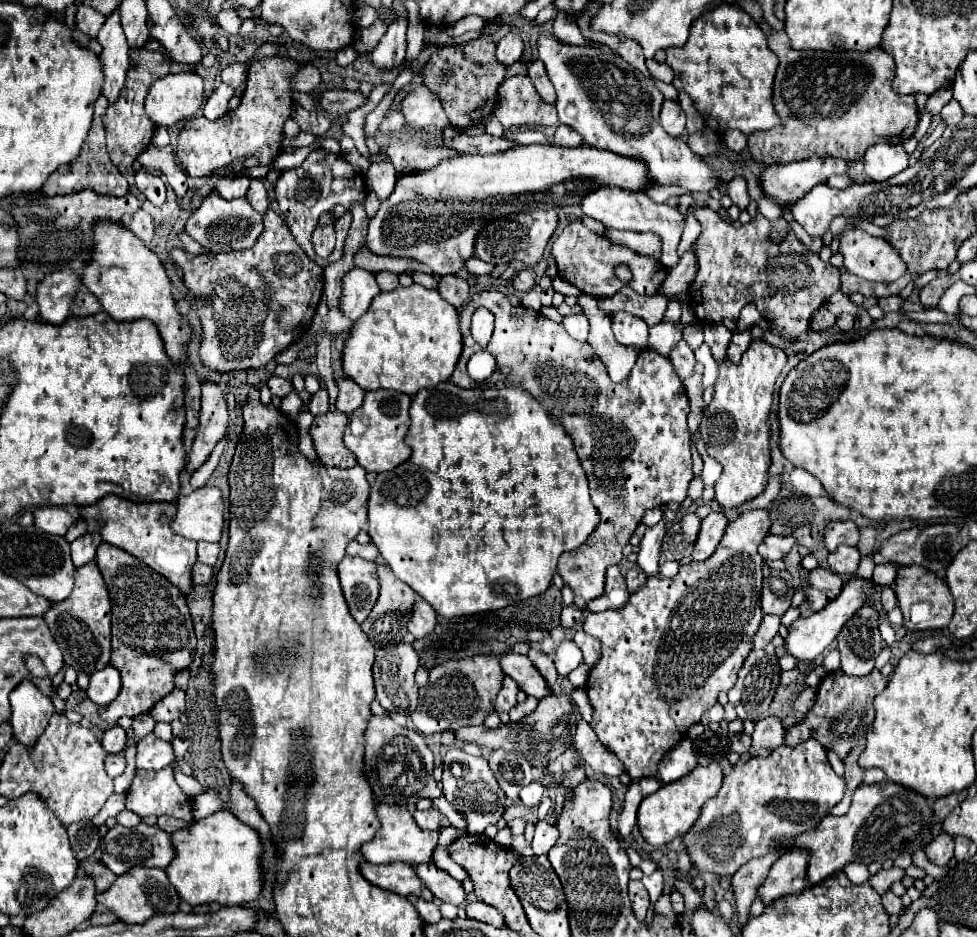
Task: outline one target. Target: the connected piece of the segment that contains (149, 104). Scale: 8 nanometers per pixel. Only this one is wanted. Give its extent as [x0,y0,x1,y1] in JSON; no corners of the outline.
[145,72,203,126]

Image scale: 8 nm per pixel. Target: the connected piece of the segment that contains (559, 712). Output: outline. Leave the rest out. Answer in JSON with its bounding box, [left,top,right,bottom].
[455,694,577,768]

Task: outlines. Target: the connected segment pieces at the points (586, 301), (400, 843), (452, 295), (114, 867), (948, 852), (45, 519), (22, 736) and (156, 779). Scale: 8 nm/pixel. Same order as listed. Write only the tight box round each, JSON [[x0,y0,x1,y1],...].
[[577,294,637,382],[363,804,439,864],[439,276,471,308],[97,822,173,876],[925,834,953,866],[33,506,73,536],[9,680,55,744],[127,768,193,822]]

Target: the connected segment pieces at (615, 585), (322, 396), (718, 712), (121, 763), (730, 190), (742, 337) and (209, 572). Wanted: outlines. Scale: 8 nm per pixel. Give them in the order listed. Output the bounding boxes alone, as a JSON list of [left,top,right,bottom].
[[589,566,629,612],[309,388,329,416],[703,704,725,724],[105,754,125,778],[727,176,749,210],[727,328,753,364],[191,562,213,586]]

